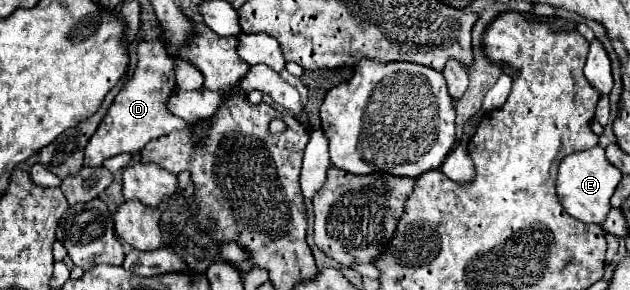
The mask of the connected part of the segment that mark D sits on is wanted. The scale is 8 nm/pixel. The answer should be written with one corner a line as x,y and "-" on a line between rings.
143,41
137,47
139,63
131,81
119,91
113,105
109,107
105,119
89,139
85,147
85,165
103,167
103,163
119,153
139,153
151,139
171,133
173,129
189,127
179,117
171,115
165,107
169,95
175,89
175,69
173,61
161,41

